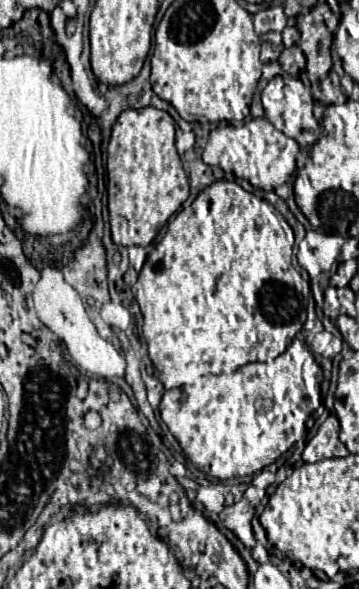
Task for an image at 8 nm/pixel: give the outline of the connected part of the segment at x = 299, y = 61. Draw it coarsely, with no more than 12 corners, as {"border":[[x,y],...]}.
{"border":[[296,45],[285,48],[278,62],[282,70],[297,76],[306,58]]}

